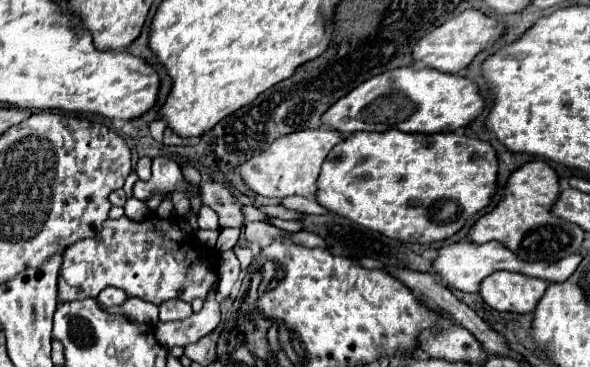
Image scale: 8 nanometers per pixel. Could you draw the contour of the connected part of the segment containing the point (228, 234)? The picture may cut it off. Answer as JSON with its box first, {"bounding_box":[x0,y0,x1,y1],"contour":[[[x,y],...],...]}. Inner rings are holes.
{"bounding_box":[220,229,240,251],"contour":[[[220,229],[220,251],[228,251],[236,245],[240,229]]]}

